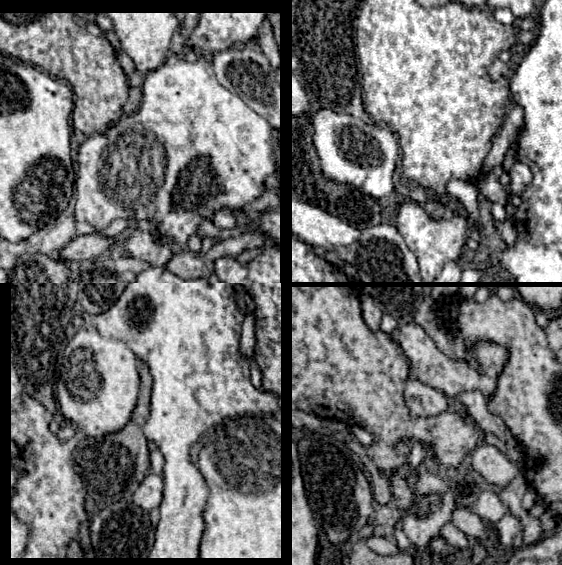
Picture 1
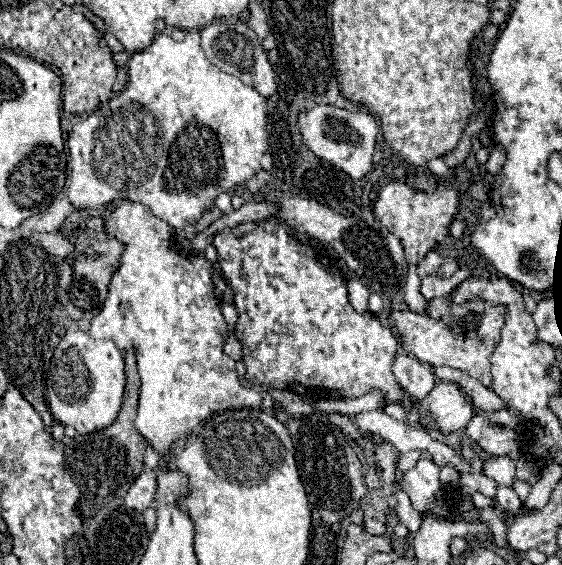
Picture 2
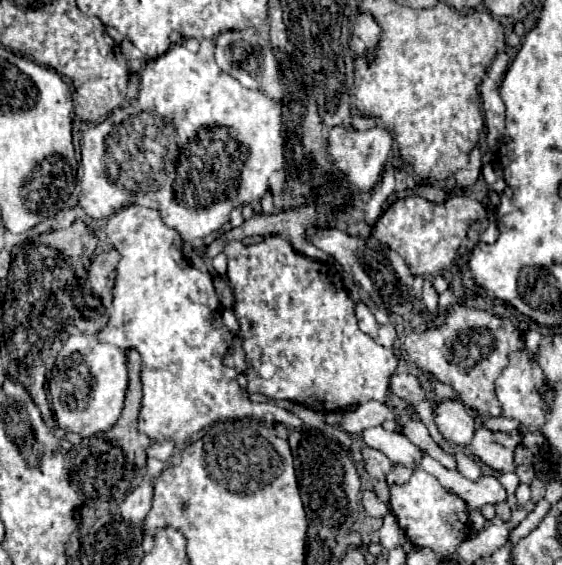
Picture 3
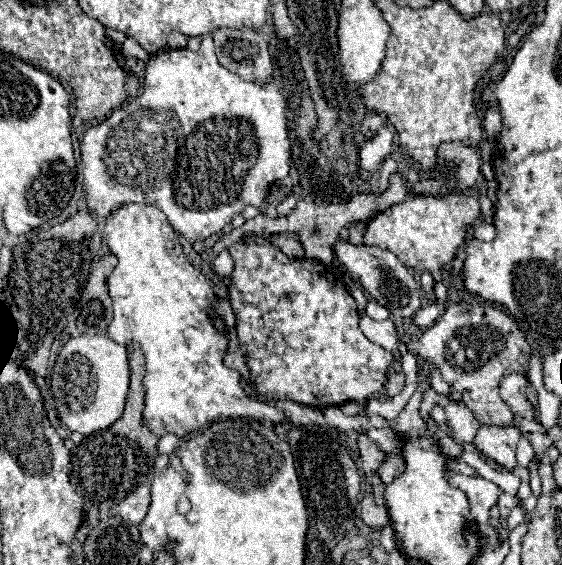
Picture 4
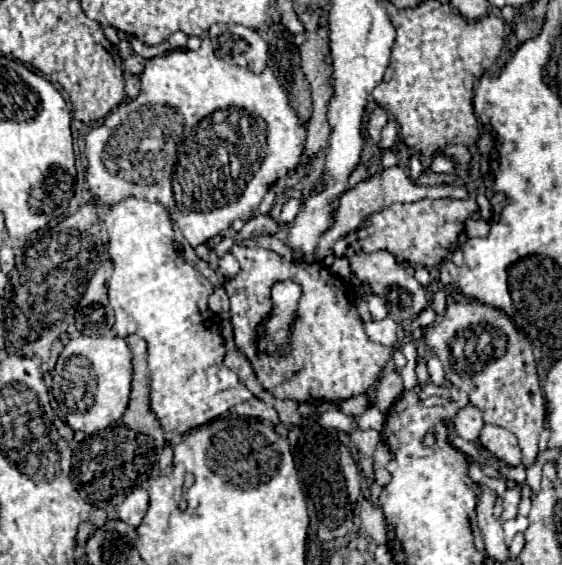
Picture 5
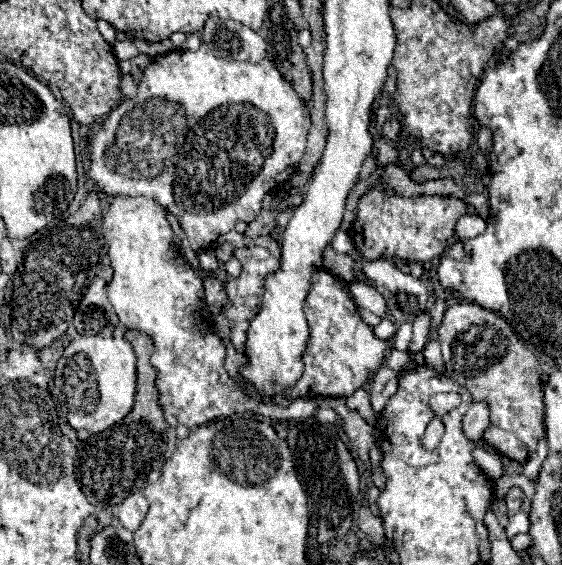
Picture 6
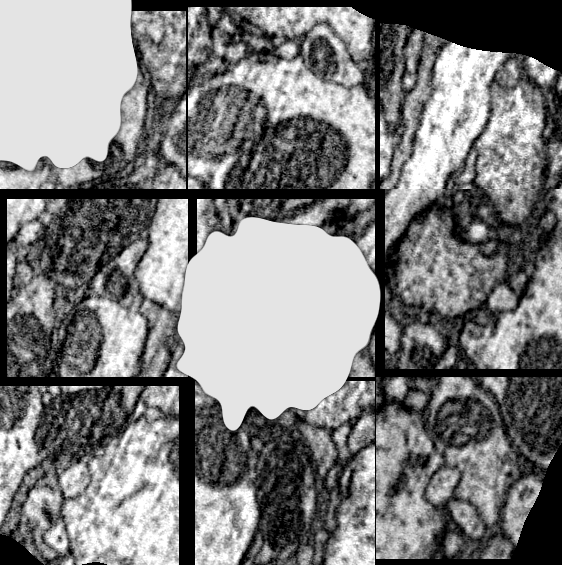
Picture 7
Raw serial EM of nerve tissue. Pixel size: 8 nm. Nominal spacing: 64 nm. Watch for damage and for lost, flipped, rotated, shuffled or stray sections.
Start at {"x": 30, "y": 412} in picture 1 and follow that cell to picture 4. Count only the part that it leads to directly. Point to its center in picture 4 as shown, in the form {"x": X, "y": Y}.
{"x": 28, "y": 467}

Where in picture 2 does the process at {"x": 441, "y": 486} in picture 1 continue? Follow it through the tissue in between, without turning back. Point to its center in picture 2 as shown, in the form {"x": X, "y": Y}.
{"x": 406, "y": 462}

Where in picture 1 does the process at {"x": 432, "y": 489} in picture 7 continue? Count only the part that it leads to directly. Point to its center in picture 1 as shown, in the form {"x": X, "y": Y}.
{"x": 313, "y": 352}

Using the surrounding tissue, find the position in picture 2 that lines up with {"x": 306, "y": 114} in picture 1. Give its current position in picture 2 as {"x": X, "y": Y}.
{"x": 284, "y": 101}

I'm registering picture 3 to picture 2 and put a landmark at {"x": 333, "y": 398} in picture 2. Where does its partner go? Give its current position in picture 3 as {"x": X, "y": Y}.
{"x": 334, "y": 414}

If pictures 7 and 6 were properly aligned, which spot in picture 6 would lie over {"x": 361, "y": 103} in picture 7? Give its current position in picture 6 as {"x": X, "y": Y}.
{"x": 274, "y": 70}

